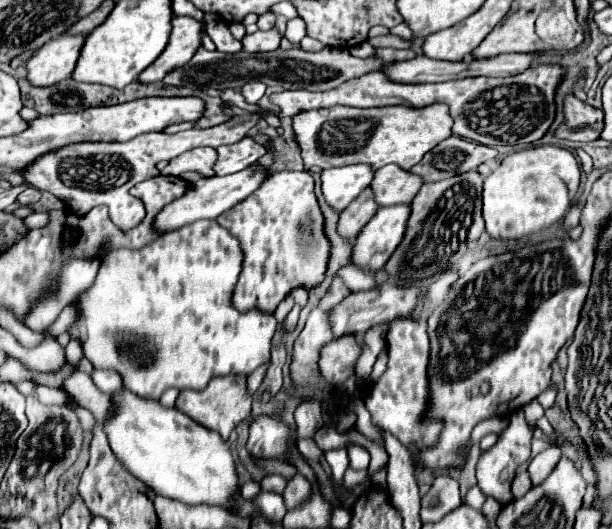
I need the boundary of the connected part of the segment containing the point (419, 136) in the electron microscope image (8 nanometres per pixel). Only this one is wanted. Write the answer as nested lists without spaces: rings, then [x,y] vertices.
[[[431,104],[425,108],[385,106],[385,108],[351,108],[333,106],[327,110],[309,110],[293,116],[293,130],[301,146],[305,168],[317,166],[321,170],[349,164],[369,164],[379,170],[385,164],[397,164],[403,170],[415,166],[431,148],[451,136],[453,120],[445,104]]]

